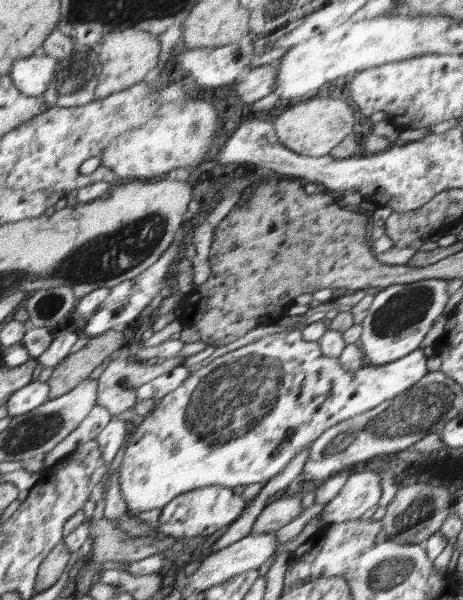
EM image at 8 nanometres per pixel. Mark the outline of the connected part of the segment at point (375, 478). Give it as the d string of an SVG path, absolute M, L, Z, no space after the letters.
M354 469L341 491L317 515L322 527L360 518L381 499L381 476L375 471Z

